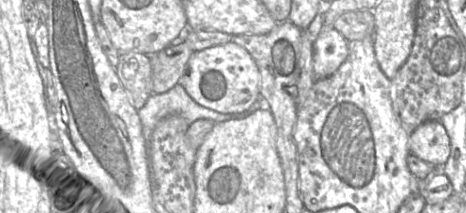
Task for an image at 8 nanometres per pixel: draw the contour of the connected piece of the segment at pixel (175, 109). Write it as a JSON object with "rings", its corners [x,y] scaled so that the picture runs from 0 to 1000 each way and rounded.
{"rings":[[[386,385],[356,432],[326,437],[294,526],[305,587],[305,629],[318,685],[335,587],[363,540],[391,545],[406,577],[427,559],[448,559],[466,577],[534,540],[530,516],[479,535],[431,498],[408,455]]]}

